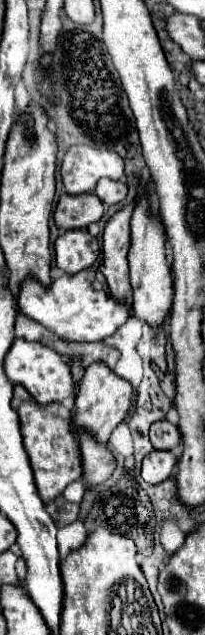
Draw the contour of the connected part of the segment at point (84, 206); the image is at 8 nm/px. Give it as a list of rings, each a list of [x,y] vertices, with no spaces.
[[[63,193],[59,197],[53,217],[59,231],[69,231],[69,229],[85,229],[91,223],[97,223],[103,217],[103,213],[105,213],[105,205],[95,193],[87,193],[87,195]]]

